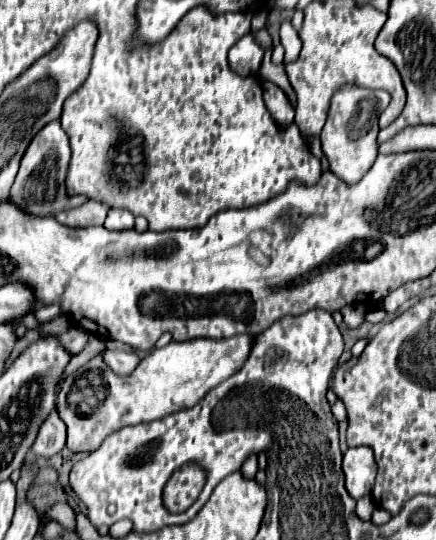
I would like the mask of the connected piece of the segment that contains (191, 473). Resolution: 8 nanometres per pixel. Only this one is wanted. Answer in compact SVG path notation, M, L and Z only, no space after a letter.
M188 463L188 467L180 467L180 471L172 473L164 487L164 507L172 513L186 511L196 495L200 495L204 487L204 471L196 467L196 463Z

